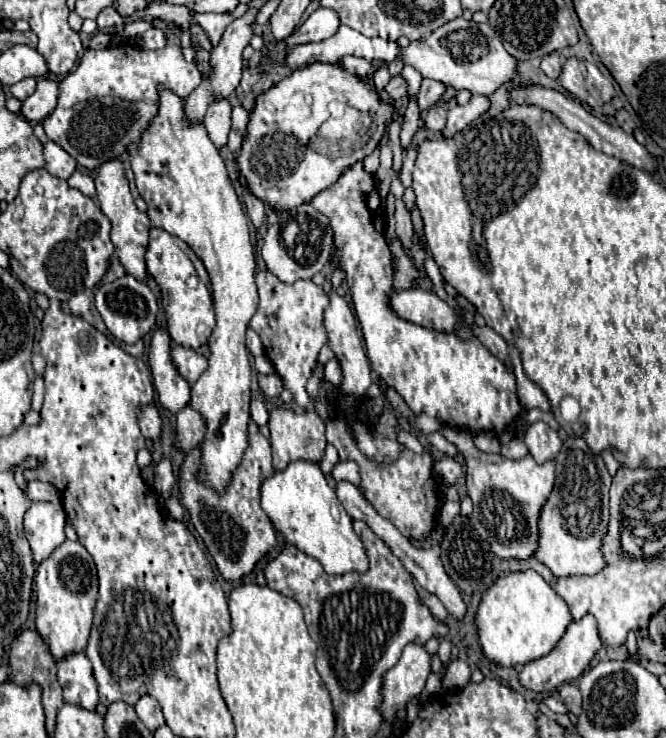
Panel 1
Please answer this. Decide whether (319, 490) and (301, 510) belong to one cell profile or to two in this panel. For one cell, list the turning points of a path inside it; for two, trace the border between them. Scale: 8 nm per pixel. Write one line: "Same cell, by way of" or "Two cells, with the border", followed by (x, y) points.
Same cell, by way of (310, 499)

